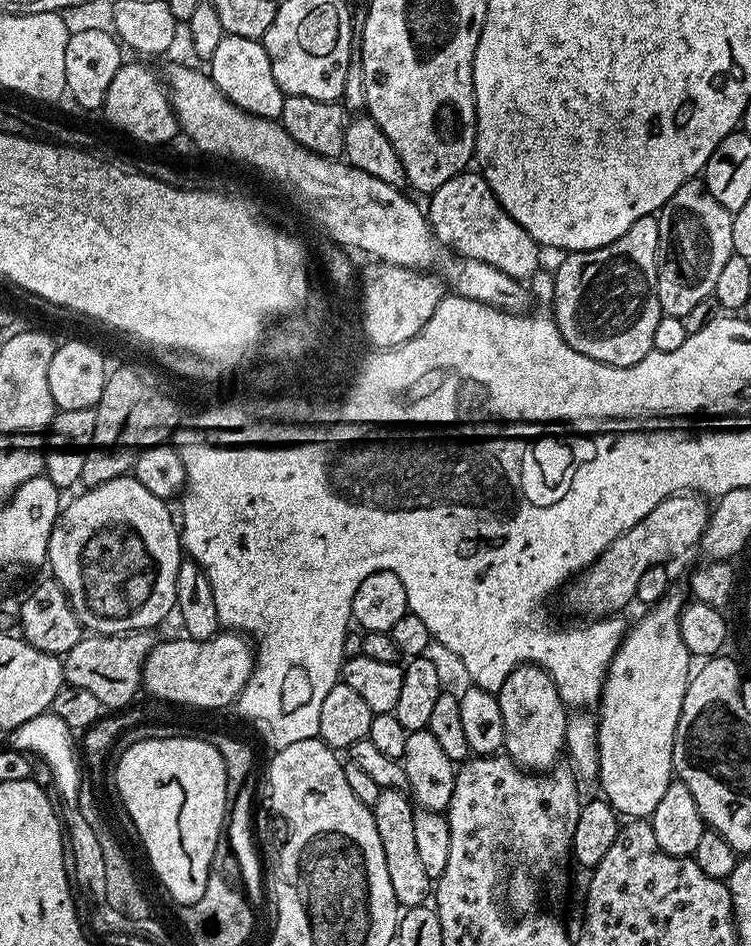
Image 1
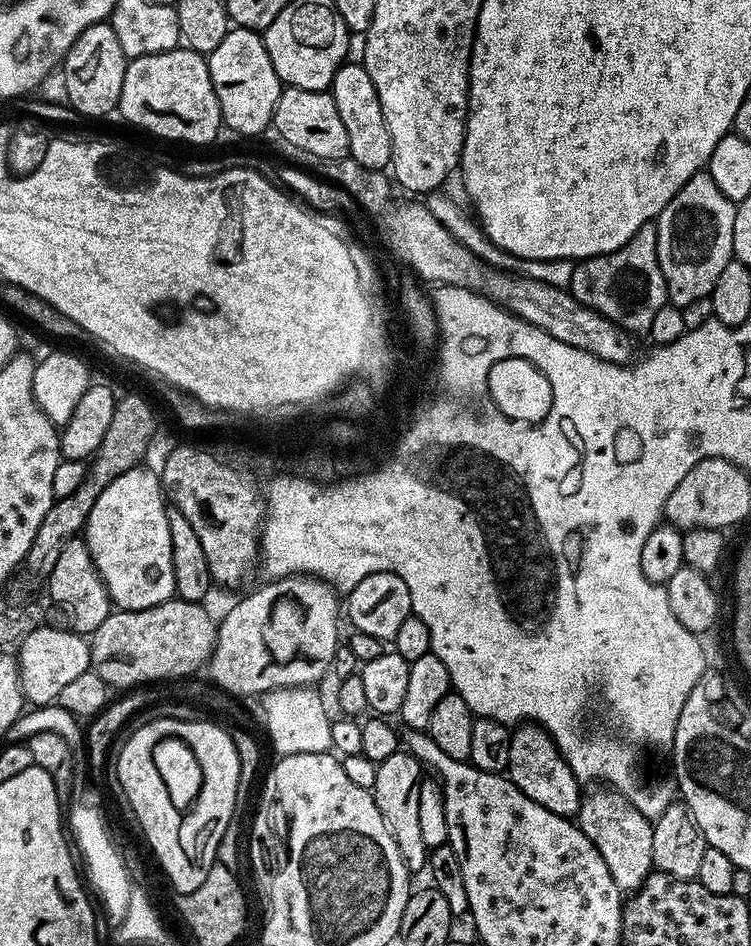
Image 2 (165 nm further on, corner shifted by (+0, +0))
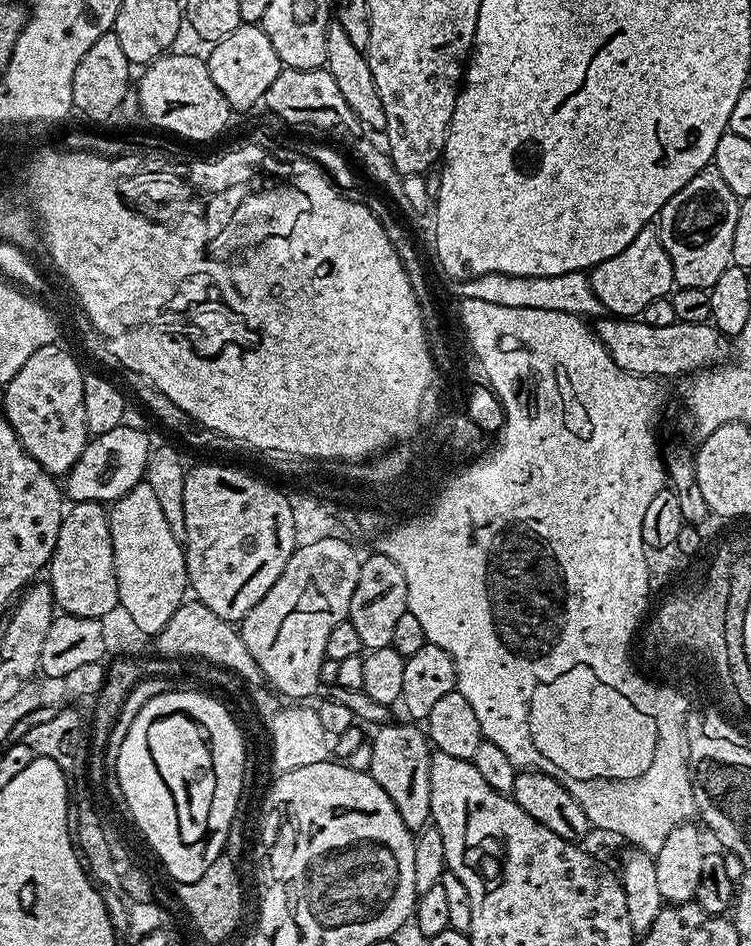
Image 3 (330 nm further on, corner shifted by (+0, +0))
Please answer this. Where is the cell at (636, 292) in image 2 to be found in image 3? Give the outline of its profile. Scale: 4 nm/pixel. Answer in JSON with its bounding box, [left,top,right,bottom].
[590,226,674,318]

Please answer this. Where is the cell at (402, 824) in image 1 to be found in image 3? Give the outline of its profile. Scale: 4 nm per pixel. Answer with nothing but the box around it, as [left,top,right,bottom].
[368,722,433,830]

